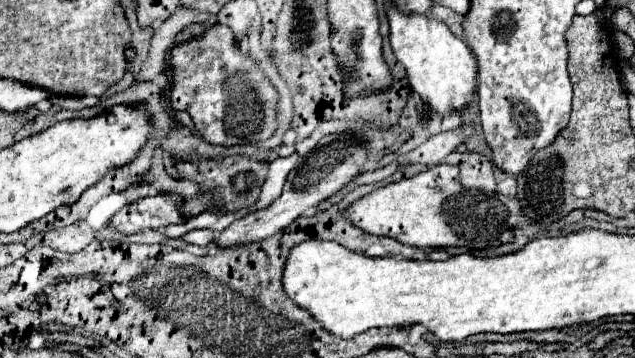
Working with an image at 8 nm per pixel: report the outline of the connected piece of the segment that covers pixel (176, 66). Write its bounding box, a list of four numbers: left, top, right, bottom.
[171,24,277,146]

